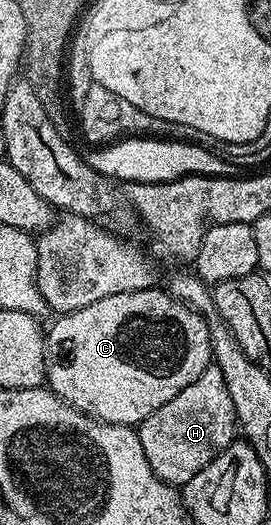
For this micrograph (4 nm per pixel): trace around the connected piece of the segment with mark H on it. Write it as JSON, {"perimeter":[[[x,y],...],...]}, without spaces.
{"perimeter":[[[209,365],[193,383],[188,383],[180,395],[172,395],[168,403],[156,407],[148,419],[137,426],[140,447],[144,447],[144,455],[148,455],[148,463],[152,471],[169,485],[181,487],[196,475],[220,451],[224,451],[235,440],[236,411],[232,407],[232,398],[228,395],[228,383],[224,383],[224,375],[220,367]]]}

